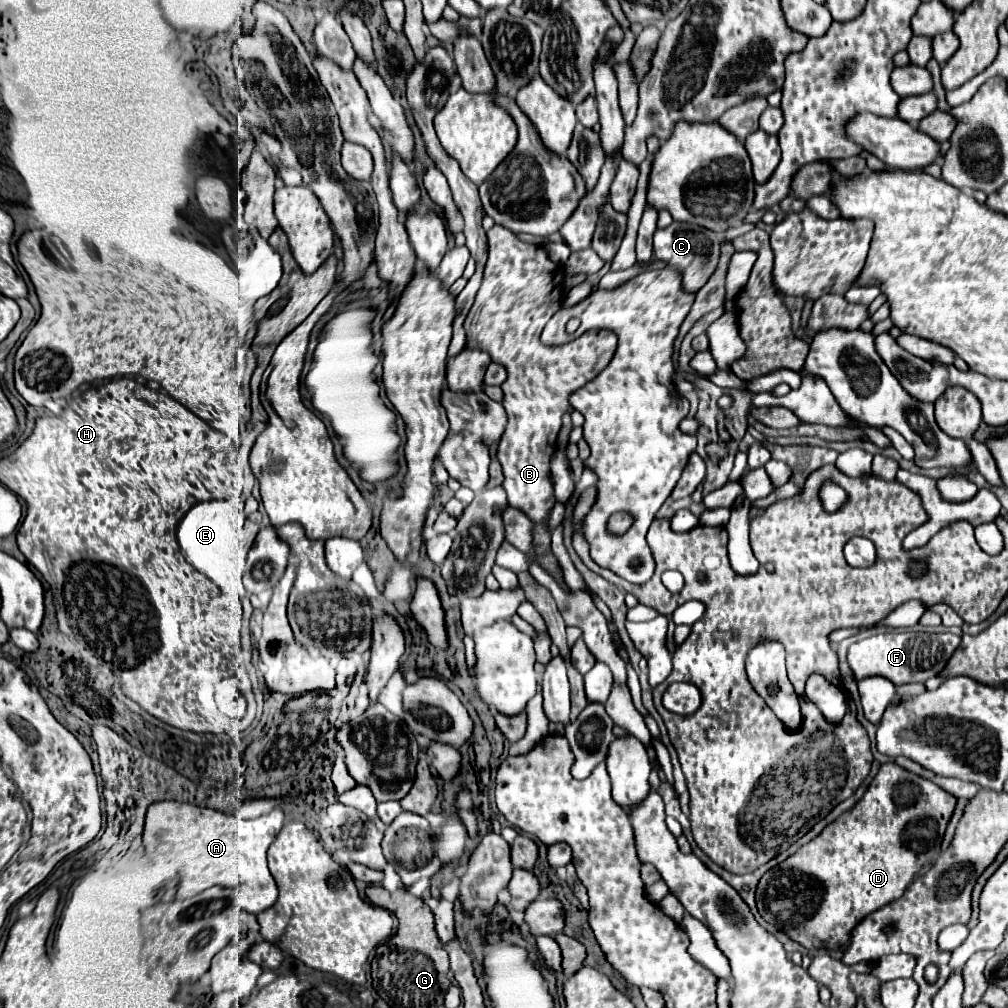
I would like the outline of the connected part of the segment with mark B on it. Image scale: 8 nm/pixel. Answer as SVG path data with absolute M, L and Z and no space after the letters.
M494 225L488 231L488 261L486 261L486 273L482 287L478 291L478 297L470 309L470 317L466 319L466 347L472 349L484 349L490 353L492 361L502 363L508 371L506 383L502 383L504 389L504 409L508 413L508 425L506 433L502 435L500 447L498 447L498 461L504 469L504 483L502 487L508 493L508 503L516 509L520 509L532 523L532 545L536 553L536 561L542 569L546 569L554 581L564 589L570 591L570 587L564 581L564 573L558 565L558 559L554 557L550 549L550 529L548 519L550 511L556 503L554 499L554 487L550 479L550 459L556 451L556 435L562 425L562 415L570 407L570 393L584 387L588 381L592 381L614 357L616 351L616 335L608 329L592 329L581 335L574 341L560 345L560 347L548 347L540 343L540 333L544 325L550 321L550 317L560 309L562 299L562 283L564 283L564 267L554 263L546 249L540 245L524 243L520 241L512 231Z

